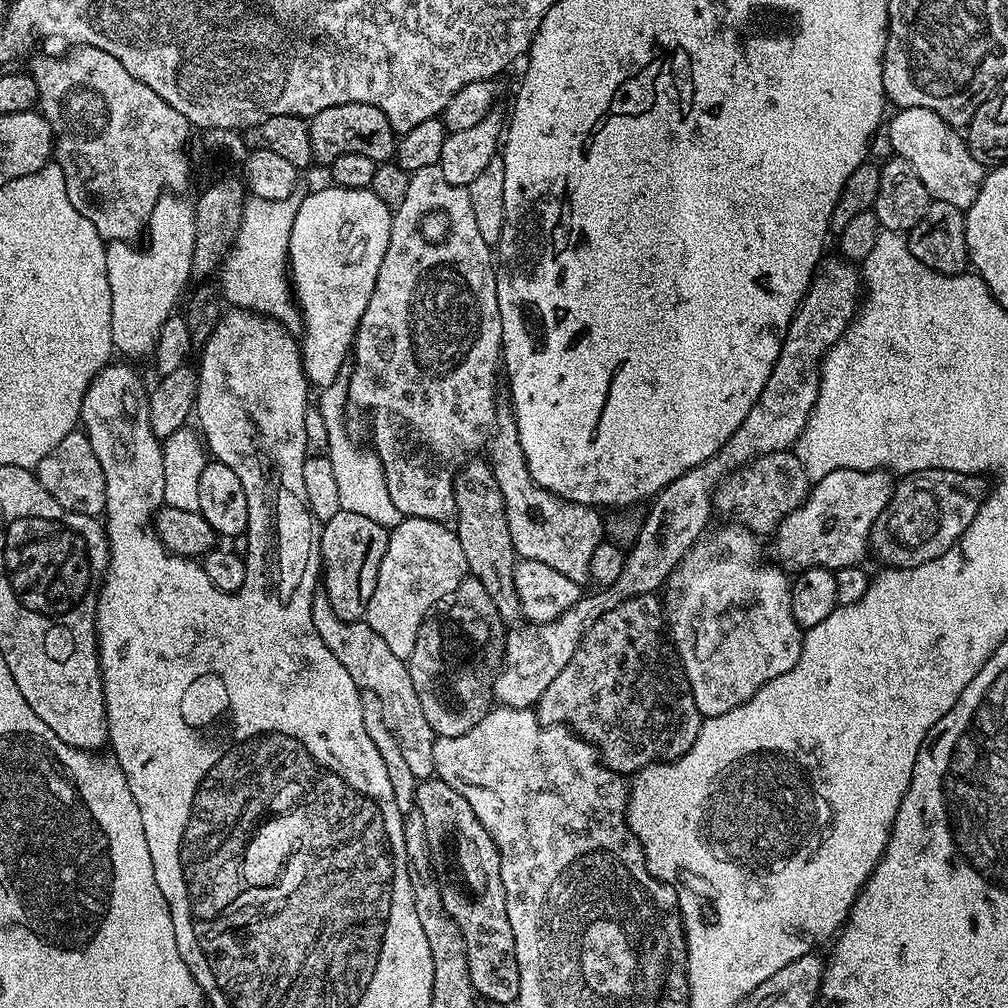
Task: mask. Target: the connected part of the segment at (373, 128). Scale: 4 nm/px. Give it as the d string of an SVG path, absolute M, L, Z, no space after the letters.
M350 102L330 106L308 120L312 159L318 165L327 166L342 154L366 154L366 158L377 162L388 162L395 157L398 133L392 129L386 114L378 106L362 102Z

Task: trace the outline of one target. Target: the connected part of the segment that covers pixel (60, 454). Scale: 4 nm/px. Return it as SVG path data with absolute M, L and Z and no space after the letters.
M83 431L66 434L66 438L62 438L62 442L58 442L58 446L54 446L54 450L50 450L46 458L42 458L34 471L42 486L46 486L50 498L54 498L54 502L58 502L66 510L97 518L104 516L106 474L102 474L102 465L94 455L94 446L90 446Z

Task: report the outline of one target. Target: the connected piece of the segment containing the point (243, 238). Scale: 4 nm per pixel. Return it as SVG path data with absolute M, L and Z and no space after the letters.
M296 194L285 199L249 197L244 203L239 232L221 265L218 281L221 295L231 307L279 320L294 334L303 331L303 321L290 291L287 269L290 230L300 201L301 197Z

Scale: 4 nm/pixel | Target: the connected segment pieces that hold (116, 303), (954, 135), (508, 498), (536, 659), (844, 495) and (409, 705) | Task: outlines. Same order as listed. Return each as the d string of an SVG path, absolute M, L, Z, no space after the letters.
M160 195L148 219L148 245L145 248L136 248L140 246L128 242L112 242L106 247L106 274L110 278L112 303L112 347L119 355L120 352L124 355L121 357L144 356L147 352L149 355L155 349L166 318L177 311L185 295L184 287L193 279L196 210L180 196L183 195Z
M901 108L893 113L892 121L890 116L886 124L893 153L914 166L932 200L950 202L950 206L967 210L974 198L978 198L978 190L986 175L985 165L974 158L968 149L967 139L942 117L934 114L934 110Z
M504 410L497 415L487 452L498 490L502 490L502 502L506 502L506 518L510 522L510 538L517 557L542 562L583 585L589 579L594 550L606 540L605 517L600 517L595 507L562 500L532 481L511 411Z
M825 255L816 267L808 293L802 298L786 330L778 362L774 362L774 370L770 370L770 378L758 402L750 406L750 414L746 414L742 426L738 426L732 437L706 462L694 466L686 474L682 474L682 478L674 478L674 482L667 484L651 501L652 509L649 510L648 517L643 517L640 532L627 549L624 569L622 574L618 574L616 581L605 585L605 588L597 589L598 592L584 594L558 620L542 624L527 623L507 631L504 657L491 687L493 699L501 707L535 707L543 691L570 662L589 626L602 614L614 610L615 606L630 598L656 594L663 589L668 582L668 575L680 565L682 558L694 547L696 541L705 535L709 527L708 519L714 516L714 493L719 481L743 464L757 460L759 456L787 452L795 445L818 398L819 371L824 354L832 349L838 338L842 338L862 303L861 269L843 255L835 255Z
M834 470L826 474L826 478L815 481L811 485L808 497L795 508L788 517L780 523L774 533L776 552L779 563L788 570L803 570L805 568L845 568L857 566L860 559L869 555L868 539L872 533L878 514L890 502L894 489L893 473L887 470L878 472L863 472L862 470Z
M317 594L312 599L312 621L322 642L330 646L330 654L346 666L346 674L354 678L360 689L374 690L374 694L378 694L378 699L382 701L380 713L402 750L402 759L406 766L410 766L410 774L414 774L417 781L429 779L436 771L434 742L438 737L430 722L426 722L426 714L422 714L422 702L418 702L418 694L414 694L414 682L410 682L406 661L391 652L386 642L382 642L382 638L378 638L366 622L338 618L323 594Z

